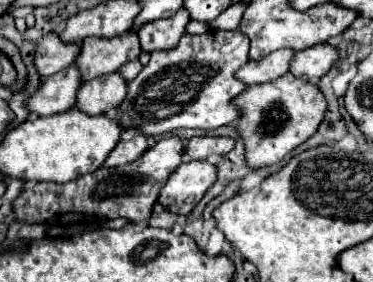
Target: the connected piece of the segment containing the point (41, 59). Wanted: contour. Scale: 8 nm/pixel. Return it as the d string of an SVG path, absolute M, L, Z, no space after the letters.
M48 33L34 51L34 65L38 75L50 77L72 65L74 55L78 55L78 47L78 43L62 43L56 33Z

